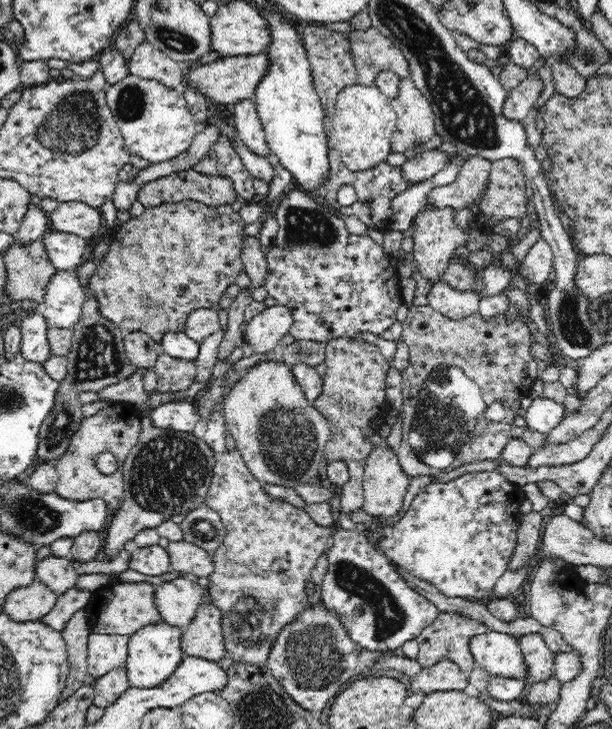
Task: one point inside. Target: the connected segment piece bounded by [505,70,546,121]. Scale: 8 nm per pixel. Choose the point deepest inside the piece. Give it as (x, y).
(522, 101)

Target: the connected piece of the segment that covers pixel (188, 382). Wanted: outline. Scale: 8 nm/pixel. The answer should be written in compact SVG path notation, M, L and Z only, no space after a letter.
M163 352L152 369L157 376L156 390L161 393L184 392L197 380L195 360L180 360Z

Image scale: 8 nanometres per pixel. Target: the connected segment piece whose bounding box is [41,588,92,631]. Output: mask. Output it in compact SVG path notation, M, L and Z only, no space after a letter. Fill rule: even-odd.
M72 588L64 595L60 595L56 607L44 615L41 621L53 630L64 631L70 620L79 612L86 609L92 594Z

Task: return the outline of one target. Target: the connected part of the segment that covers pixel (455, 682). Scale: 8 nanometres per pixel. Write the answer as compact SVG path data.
M444 658L430 668L422 668L420 673L411 678L410 692L421 692L426 696L439 691L469 691L468 673Z

